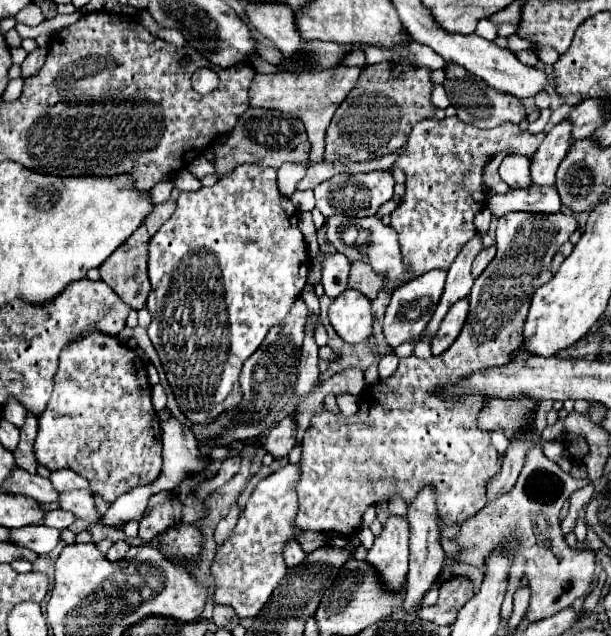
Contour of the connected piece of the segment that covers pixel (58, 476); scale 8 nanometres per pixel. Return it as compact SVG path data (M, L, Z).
M54 470L50 474L50 482L52 482L54 490L58 490L58 492L62 492L62 490L74 490L74 488L86 488L86 490L90 490L90 482L84 476L72 472L72 470Z

